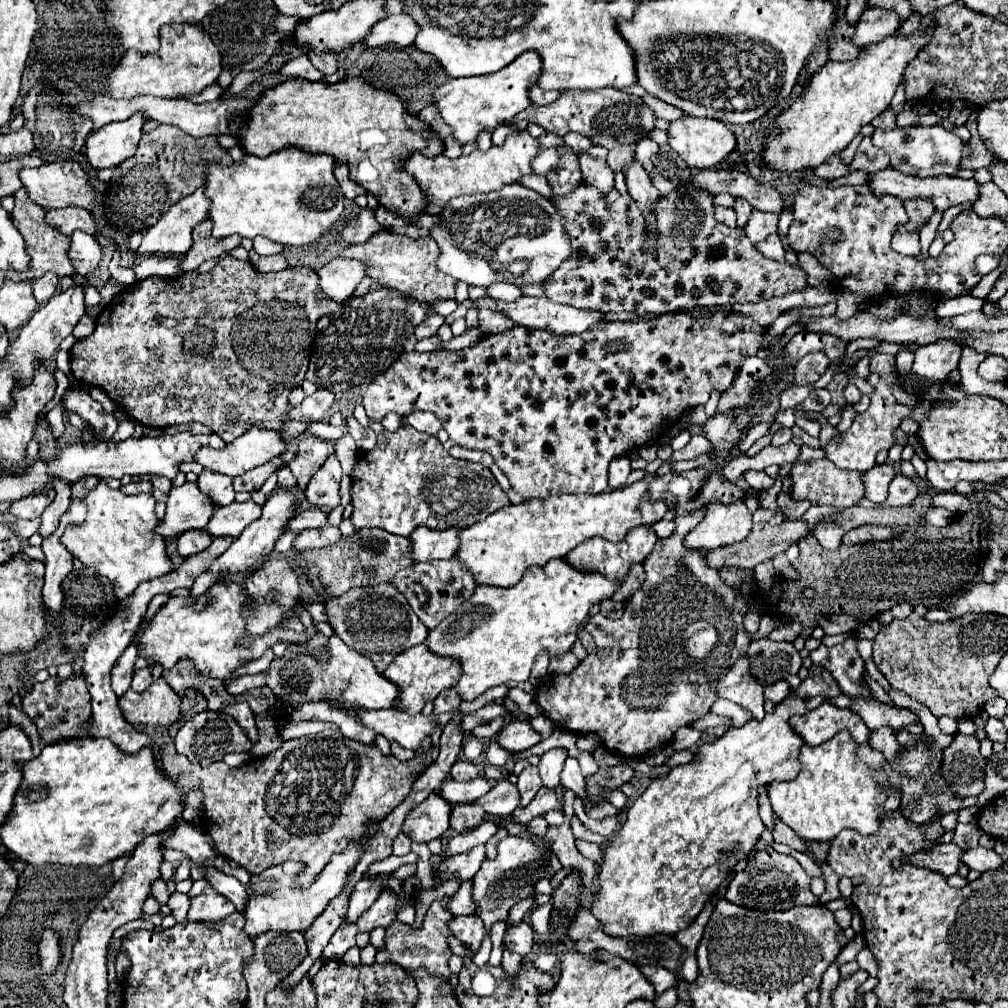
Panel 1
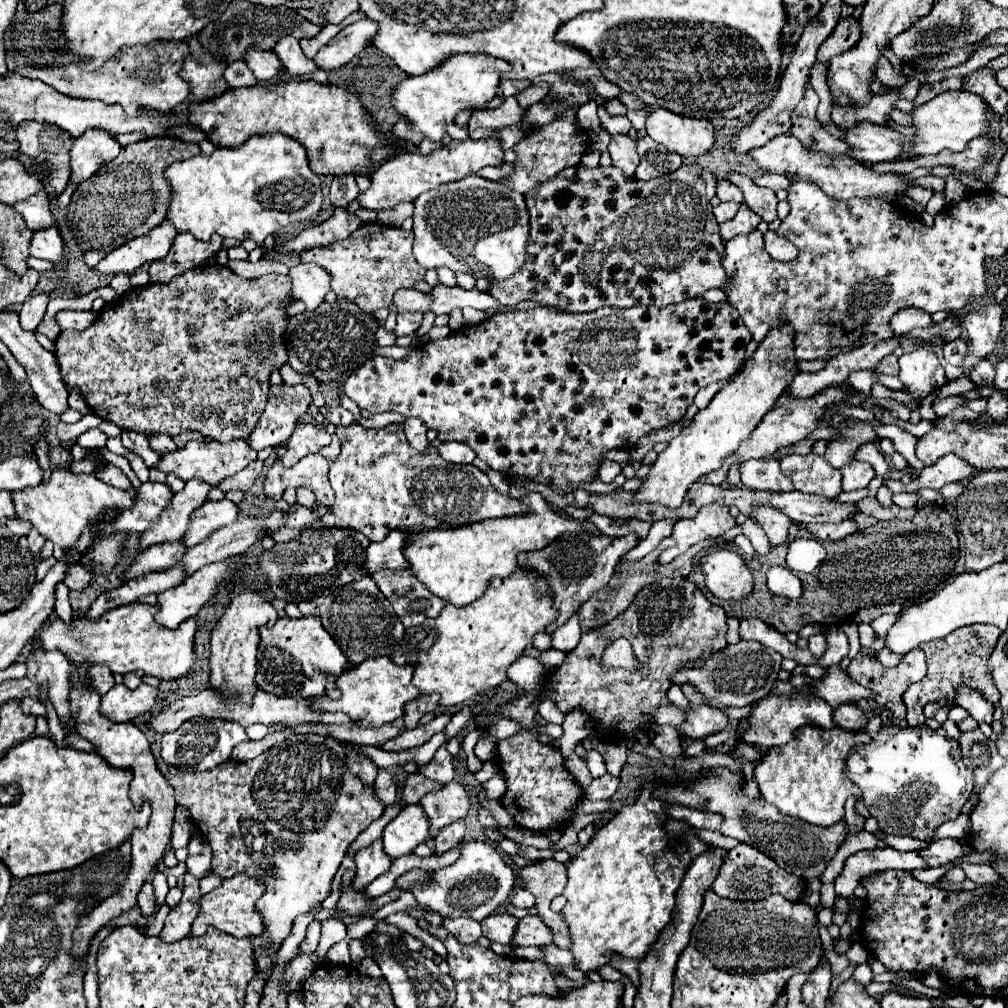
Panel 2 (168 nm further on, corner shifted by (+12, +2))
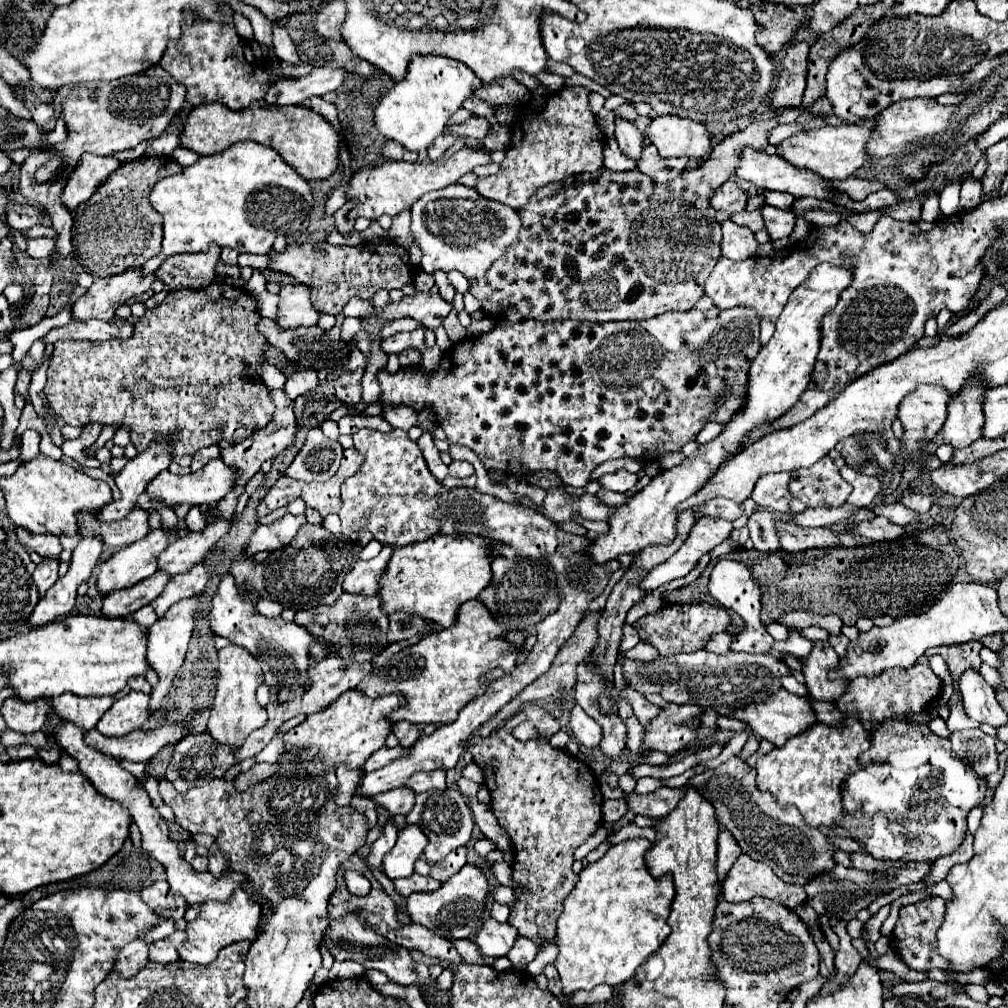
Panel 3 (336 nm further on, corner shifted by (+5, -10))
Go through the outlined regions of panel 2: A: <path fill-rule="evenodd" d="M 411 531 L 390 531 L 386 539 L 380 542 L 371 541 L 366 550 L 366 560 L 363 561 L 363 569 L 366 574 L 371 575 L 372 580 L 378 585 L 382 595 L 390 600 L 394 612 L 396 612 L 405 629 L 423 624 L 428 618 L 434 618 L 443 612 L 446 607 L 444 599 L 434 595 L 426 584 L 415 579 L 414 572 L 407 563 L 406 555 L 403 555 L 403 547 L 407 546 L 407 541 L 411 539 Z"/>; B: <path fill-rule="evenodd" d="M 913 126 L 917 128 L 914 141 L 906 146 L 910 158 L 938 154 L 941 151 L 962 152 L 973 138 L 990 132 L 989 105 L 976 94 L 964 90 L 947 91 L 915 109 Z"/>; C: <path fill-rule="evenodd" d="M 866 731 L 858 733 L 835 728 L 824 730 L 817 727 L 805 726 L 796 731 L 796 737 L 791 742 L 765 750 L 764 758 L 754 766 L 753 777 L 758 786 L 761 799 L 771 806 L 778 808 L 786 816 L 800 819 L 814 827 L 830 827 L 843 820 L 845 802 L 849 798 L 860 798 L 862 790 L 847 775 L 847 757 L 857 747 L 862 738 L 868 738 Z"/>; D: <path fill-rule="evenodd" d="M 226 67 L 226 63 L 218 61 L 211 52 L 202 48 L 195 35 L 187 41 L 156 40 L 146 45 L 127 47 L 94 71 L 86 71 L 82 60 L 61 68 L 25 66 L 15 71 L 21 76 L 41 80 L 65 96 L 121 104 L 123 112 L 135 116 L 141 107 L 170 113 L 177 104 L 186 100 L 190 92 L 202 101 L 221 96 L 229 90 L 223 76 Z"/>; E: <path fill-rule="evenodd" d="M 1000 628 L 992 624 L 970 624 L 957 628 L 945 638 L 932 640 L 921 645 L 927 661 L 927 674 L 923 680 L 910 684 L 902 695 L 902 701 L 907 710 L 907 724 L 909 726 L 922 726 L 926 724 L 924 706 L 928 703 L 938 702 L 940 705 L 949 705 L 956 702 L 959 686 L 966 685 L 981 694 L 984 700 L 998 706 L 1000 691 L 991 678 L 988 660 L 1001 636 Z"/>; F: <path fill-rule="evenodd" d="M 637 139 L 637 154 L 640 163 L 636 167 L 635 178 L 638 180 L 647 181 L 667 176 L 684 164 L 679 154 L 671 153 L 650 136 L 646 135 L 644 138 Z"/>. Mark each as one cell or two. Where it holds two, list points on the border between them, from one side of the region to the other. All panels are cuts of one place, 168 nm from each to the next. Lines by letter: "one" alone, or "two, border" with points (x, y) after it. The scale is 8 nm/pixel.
A: two, border (409, 568), (378, 570), (372, 575)
B: one
C: one
D: two, border (187, 41), (189, 54), (183, 60), (180, 75), (189, 84), (190, 91)
E: one
F: one

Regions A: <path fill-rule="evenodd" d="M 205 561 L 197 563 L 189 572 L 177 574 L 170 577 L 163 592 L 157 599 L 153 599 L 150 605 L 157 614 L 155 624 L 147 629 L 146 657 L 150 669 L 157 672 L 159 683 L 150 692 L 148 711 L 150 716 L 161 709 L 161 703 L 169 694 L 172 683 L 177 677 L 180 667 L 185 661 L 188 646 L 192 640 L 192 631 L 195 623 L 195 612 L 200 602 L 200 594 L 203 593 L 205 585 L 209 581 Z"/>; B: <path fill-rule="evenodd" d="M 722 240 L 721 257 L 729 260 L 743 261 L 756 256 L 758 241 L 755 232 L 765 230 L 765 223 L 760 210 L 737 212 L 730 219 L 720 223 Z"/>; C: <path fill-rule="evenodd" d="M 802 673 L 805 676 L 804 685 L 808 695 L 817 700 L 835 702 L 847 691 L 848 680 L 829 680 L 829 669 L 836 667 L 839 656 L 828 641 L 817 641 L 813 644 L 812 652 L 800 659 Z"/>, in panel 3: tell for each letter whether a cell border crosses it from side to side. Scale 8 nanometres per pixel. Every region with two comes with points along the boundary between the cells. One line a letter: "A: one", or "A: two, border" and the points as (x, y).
A: two, border (199, 596), (192, 595), (180, 599), (159, 619)
B: two, border (729, 219), (746, 226), (753, 233)
C: one

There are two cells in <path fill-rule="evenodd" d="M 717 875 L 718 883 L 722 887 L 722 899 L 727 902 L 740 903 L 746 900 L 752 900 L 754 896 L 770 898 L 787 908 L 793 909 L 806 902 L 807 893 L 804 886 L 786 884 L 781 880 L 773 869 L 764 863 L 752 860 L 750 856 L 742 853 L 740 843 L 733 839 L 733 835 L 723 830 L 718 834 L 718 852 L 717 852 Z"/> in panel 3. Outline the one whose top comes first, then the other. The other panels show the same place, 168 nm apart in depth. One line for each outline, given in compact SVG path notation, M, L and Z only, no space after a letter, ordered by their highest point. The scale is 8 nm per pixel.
M723 830L718 834L718 852L717 852L717 875L718 883L722 884L725 875L733 866L734 862L738 860L741 855L740 843L733 839L733 835Z
M741 853L738 860L735 861L733 866L729 869L721 887L721 898L732 903L745 902L746 900L752 900L754 896L761 896L762 898L770 898L770 900L774 900L774 902L793 909L806 902L807 898L804 886L786 884L773 872L773 869L764 863L752 860L752 858L745 855L745 853Z

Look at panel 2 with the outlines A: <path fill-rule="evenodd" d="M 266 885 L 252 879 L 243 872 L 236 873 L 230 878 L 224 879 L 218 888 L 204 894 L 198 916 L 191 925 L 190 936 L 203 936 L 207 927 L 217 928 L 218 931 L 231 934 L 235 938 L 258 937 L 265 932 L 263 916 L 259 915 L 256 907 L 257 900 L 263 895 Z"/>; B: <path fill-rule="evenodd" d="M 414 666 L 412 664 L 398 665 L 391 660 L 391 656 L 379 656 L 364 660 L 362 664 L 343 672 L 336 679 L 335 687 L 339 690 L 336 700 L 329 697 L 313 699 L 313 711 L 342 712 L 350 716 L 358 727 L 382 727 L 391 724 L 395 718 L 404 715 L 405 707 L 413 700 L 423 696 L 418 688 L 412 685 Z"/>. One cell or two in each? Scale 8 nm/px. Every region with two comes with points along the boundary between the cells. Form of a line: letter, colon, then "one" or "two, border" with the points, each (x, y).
A: one
B: one

